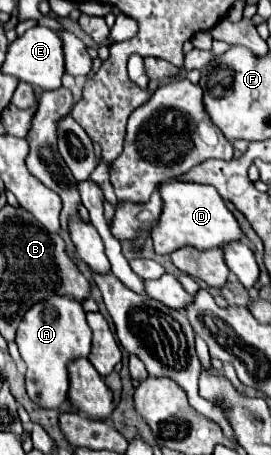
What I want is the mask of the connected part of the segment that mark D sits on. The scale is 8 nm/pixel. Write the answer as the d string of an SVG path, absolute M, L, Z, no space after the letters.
M171 179L159 185L159 195L163 199L163 209L161 209L161 217L151 229L155 253L159 255L173 253L185 245L193 245L205 251L211 247L223 247L225 243L235 239L243 239L243 231L239 223L235 221L225 201L211 185L199 185L189 181L183 183L179 179Z

